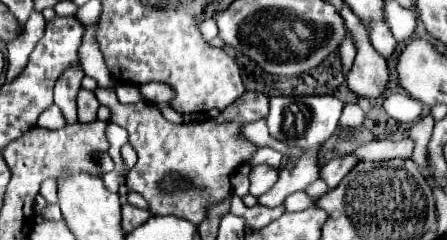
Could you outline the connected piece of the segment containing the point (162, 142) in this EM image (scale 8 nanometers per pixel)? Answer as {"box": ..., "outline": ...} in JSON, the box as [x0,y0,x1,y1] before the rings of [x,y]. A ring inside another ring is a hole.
{"box":[96,88,270,224],"outline":[[[102,88],[96,90],[96,98],[102,106],[110,110],[110,122],[128,130],[128,144],[138,154],[136,166],[126,174],[125,183],[128,190],[144,196],[154,216],[172,214],[172,216],[186,218],[194,224],[202,222],[204,208],[210,200],[218,202],[220,198],[226,198],[230,194],[232,174],[236,172],[238,166],[242,166],[256,154],[258,146],[242,136],[242,128],[250,122],[256,122],[258,118],[266,118],[268,102],[270,102],[270,98],[264,92],[244,92],[240,98],[236,98],[236,102],[224,108],[216,118],[208,118],[202,122],[188,122],[188,124],[186,122],[172,124],[164,120],[158,108],[150,102],[120,104],[114,90],[102,90]],[[168,172],[180,172],[192,178],[196,186],[202,186],[206,190],[162,196],[158,190],[158,182]]]}

